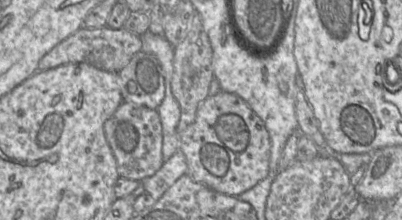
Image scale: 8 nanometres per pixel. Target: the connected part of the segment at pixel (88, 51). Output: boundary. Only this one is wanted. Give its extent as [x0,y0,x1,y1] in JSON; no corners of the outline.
[38,27,142,73]

